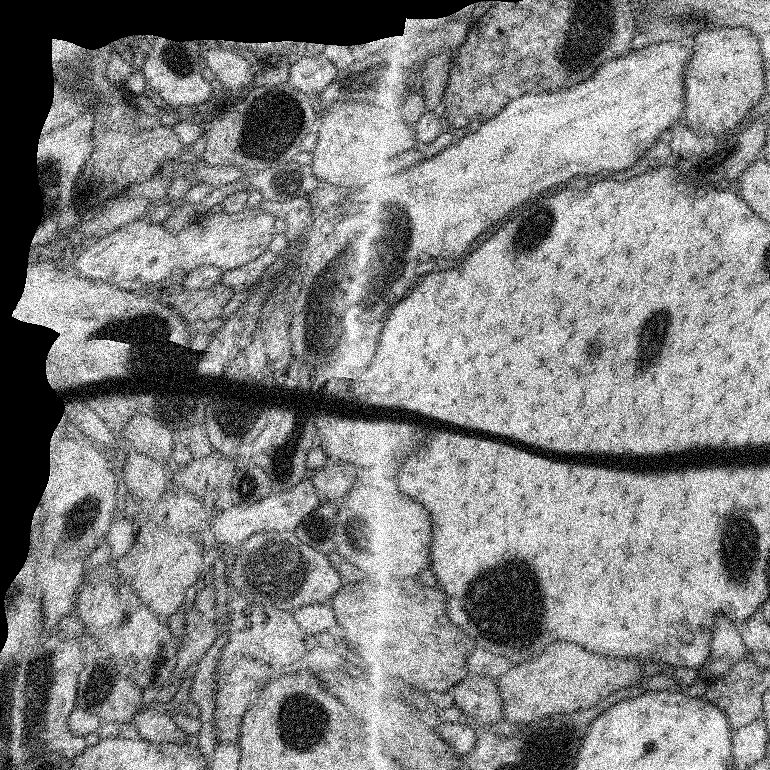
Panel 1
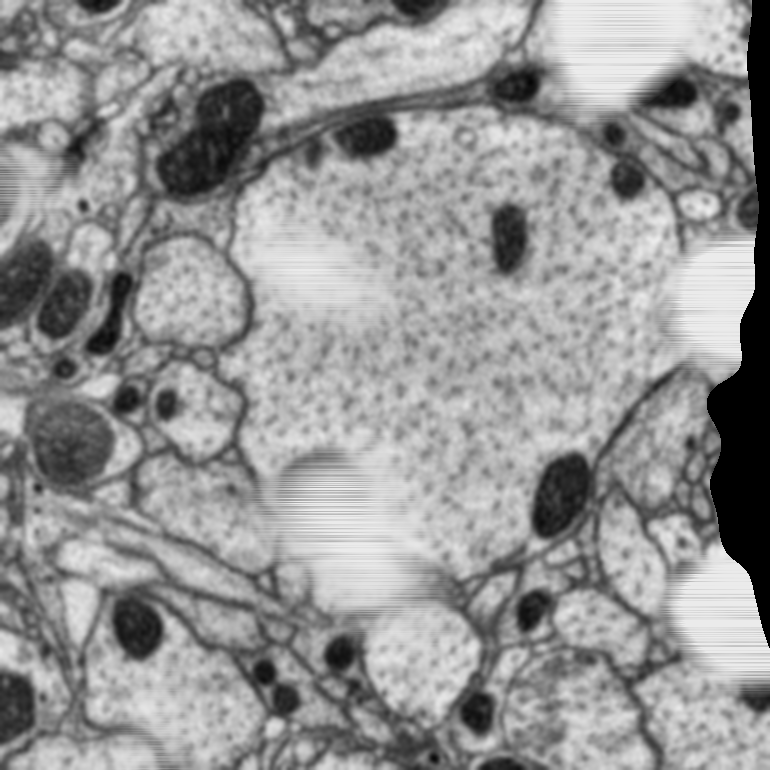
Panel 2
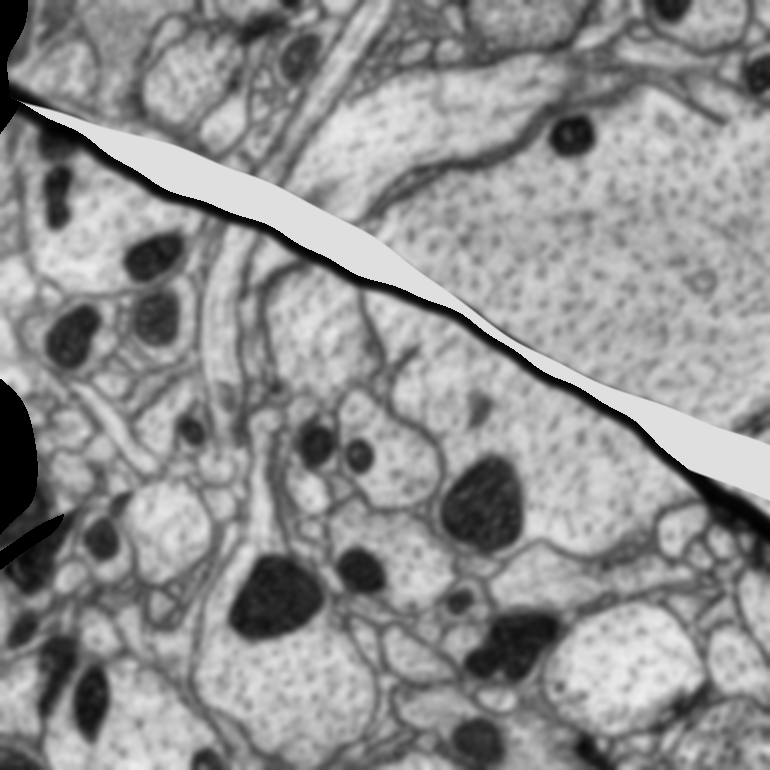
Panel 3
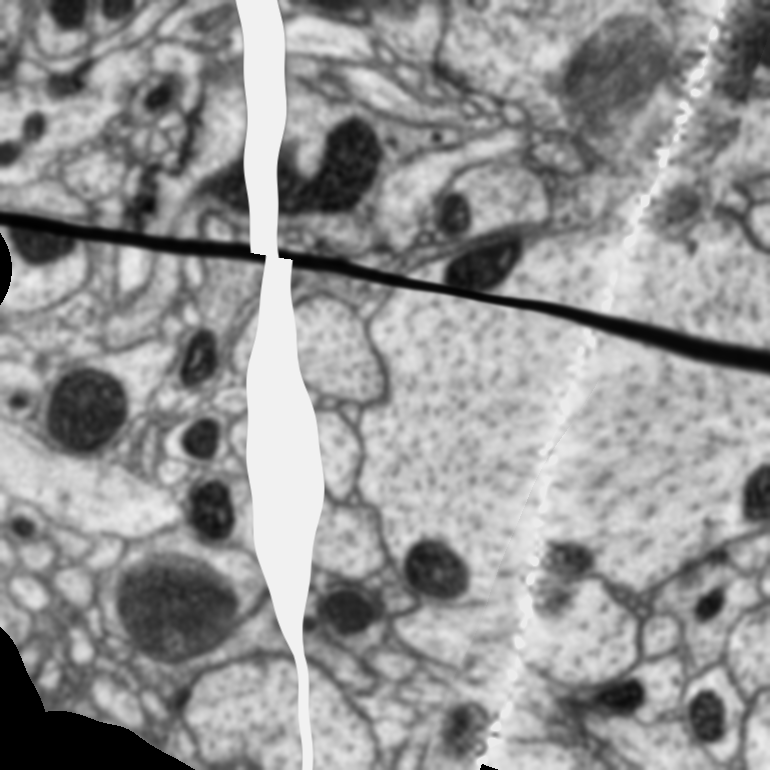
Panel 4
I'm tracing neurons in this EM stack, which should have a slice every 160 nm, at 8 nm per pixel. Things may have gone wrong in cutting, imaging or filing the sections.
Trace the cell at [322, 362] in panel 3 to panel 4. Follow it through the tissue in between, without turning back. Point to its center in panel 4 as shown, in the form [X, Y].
[330, 353]

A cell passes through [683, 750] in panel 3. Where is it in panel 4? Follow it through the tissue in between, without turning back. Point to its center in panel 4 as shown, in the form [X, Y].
[766, 646]

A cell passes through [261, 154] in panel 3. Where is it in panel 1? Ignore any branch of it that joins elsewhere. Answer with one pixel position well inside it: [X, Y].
[242, 238]

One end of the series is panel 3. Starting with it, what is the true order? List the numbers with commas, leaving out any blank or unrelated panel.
3, 1, 2, 4

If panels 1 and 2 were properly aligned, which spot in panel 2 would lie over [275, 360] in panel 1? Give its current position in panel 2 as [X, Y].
[133, 213]

